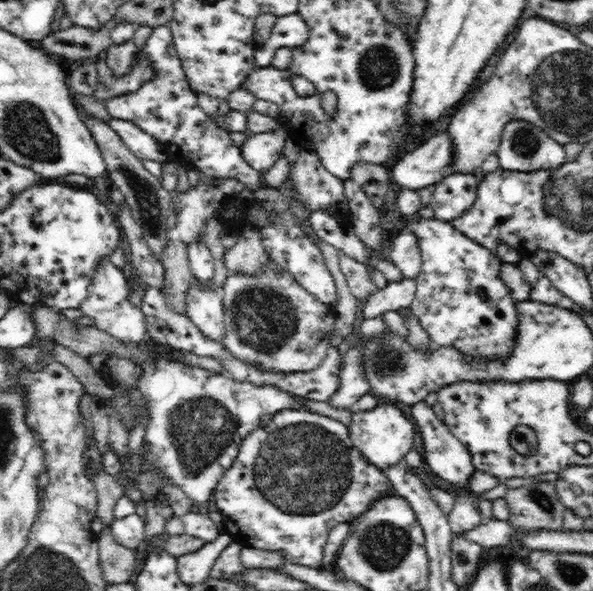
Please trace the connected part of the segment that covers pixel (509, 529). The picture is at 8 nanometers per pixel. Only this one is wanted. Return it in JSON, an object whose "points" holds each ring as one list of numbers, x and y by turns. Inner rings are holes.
{"points":[[494,518,486,519,484,522,475,520,472,528,462,532,461,536,482,547,500,547,508,545,509,540,513,539,513,527,508,520,500,521]]}

